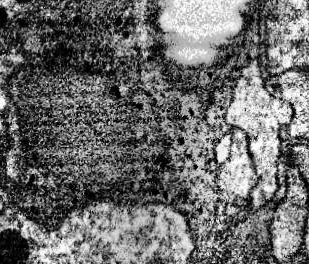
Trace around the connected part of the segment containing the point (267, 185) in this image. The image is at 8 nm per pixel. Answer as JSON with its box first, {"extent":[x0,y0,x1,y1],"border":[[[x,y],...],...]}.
{"extent":[225,58,293,200],"border":[[[257,58],[251,60],[241,70],[241,76],[239,76],[239,80],[233,88],[231,104],[227,106],[227,112],[225,112],[225,122],[233,128],[241,128],[249,138],[249,154],[253,158],[255,172],[259,176],[257,186],[251,190],[251,200],[271,200],[275,196],[277,188],[279,188],[279,184],[277,184],[277,162],[279,162],[279,154],[281,154],[281,150],[279,150],[279,146],[281,146],[279,130],[281,130],[281,126],[289,124],[291,116],[293,116],[291,104],[273,98],[265,90],[259,60]]]}

